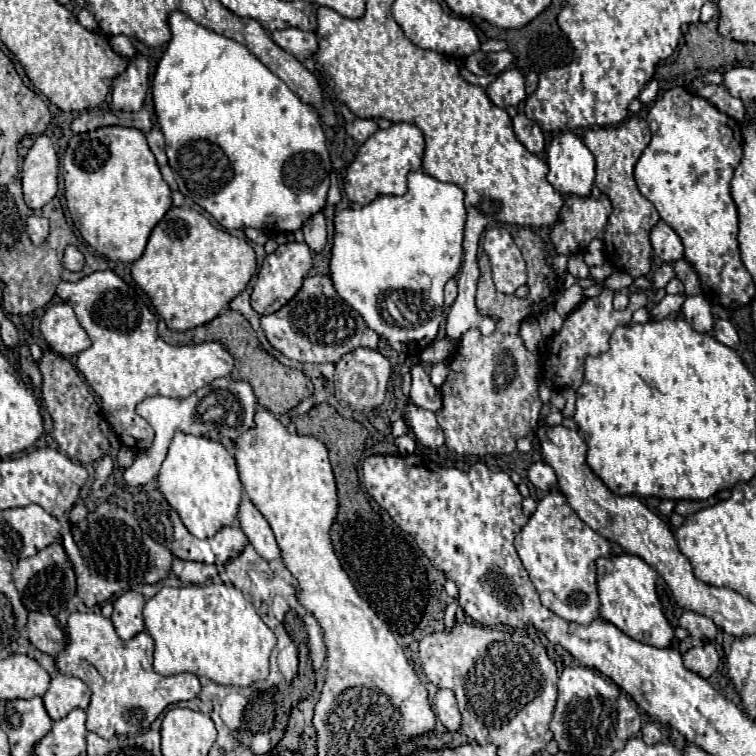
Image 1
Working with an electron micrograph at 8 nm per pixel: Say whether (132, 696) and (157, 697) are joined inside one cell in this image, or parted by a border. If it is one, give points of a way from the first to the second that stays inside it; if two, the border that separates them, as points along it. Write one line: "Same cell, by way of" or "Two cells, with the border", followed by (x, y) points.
Same cell, by way of (145, 694)

